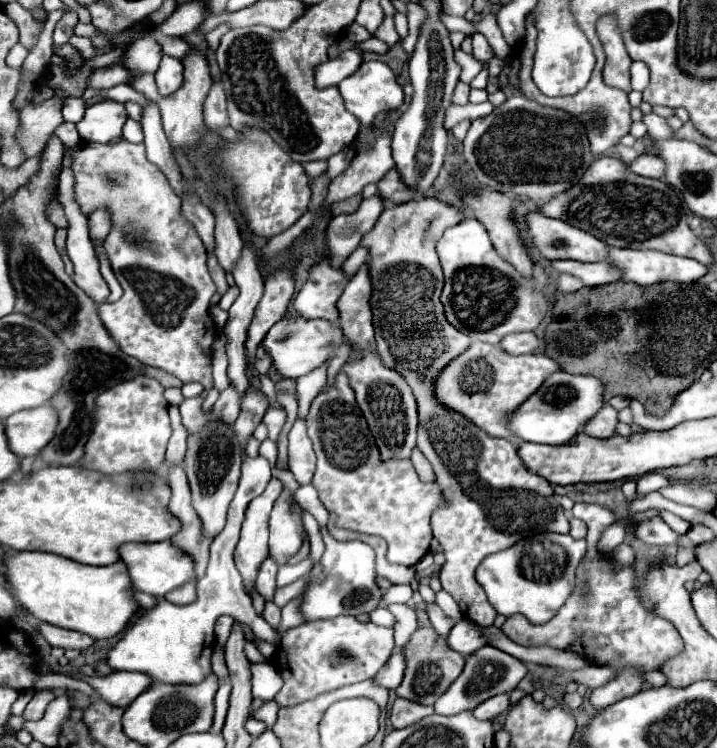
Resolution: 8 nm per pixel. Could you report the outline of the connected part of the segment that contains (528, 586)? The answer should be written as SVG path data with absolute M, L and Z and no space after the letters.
M545 533L545 537L521 539L509 549L485 557L475 571L475 579L487 593L489 603L497 609L497 613L505 617L521 613L531 623L547 623L551 617L557 615L559 607L567 601L569 593L573 591L575 567L583 555L585 555L585 539L573 539L571 535L561 535L561 533Z

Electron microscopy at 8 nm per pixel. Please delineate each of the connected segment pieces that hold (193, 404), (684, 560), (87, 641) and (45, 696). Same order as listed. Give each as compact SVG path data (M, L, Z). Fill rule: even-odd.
M195 397L195 399L185 399L179 405L179 411L181 411L181 417L183 417L183 425L187 427L189 433L195 433L197 429L201 429L203 421L205 421L205 417L201 413L201 403L203 403L203 399Z
M681 535L679 545L677 545L677 555L675 555L679 567L683 567L683 565L687 565L687 563L691 563L695 559L695 547L697 545L687 535Z
M41 623L39 631L43 633L43 637L51 643L51 647L61 647L61 649L77 649L83 651L87 647L93 645L93 639L79 633L79 631L69 631L51 623Z
M37 691L37 693L33 695L33 699L29 701L29 705L27 705L23 717L29 719L29 721L37 721L37 719L41 719L41 717L45 715L47 705L49 705L53 699L55 699L55 695L53 695L51 691Z

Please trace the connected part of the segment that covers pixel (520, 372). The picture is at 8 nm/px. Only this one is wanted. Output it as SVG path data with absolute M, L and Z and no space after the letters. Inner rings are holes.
M475 341L465 355L457 357L457 361L453 361L453 365L449 365L449 369L445 369L445 373L437 379L437 399L443 405L449 405L449 409L457 409L469 417L485 433L509 439L519 447L521 439L507 429L507 419L541 387L551 373L559 369L559 363L543 353L509 355L497 345Z

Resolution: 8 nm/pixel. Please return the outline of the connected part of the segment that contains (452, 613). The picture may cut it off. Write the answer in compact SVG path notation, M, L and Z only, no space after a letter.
M439 591L439 593L435 593L435 601L437 601L437 605L443 609L443 613L447 613L451 619L455 619L455 621L459 621L463 615L461 615L461 611L459 611L459 607L457 607L457 603L455 603L455 599L447 593L447 591Z

